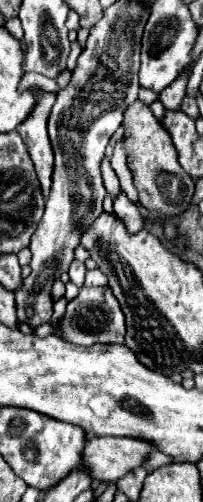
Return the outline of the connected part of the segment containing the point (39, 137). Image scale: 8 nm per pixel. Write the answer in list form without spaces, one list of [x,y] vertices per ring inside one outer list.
[[[36,87],[34,95],[36,95],[36,103],[34,103],[34,109],[30,111],[32,115],[28,115],[16,127],[16,131],[20,133],[24,145],[30,151],[42,193],[46,197],[50,191],[50,183],[52,183],[50,177],[52,177],[52,167],[54,167],[54,153],[52,153],[50,139],[48,139],[48,131],[46,131],[46,121],[48,121],[50,109],[54,105],[56,93],[50,93],[50,91]]]

